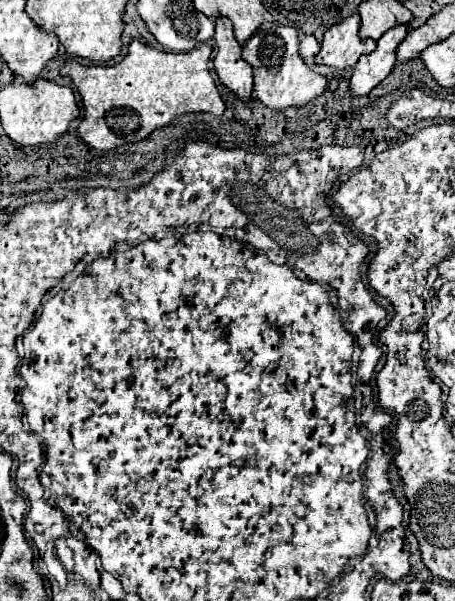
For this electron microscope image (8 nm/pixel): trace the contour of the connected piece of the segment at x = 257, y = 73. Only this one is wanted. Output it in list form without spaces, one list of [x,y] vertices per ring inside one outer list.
[[[264,22],[242,46],[242,58],[254,68],[254,96],[272,110],[312,102],[326,88],[326,78],[310,70],[298,54],[298,30],[292,26]]]

